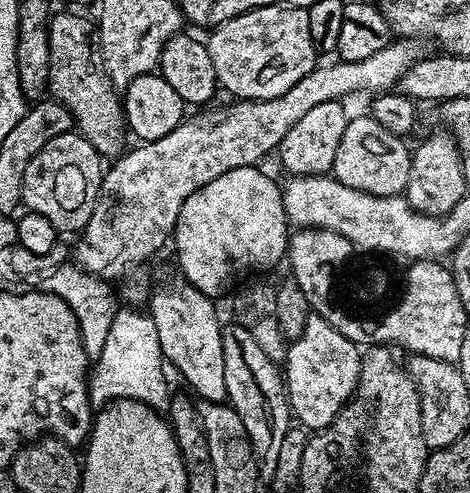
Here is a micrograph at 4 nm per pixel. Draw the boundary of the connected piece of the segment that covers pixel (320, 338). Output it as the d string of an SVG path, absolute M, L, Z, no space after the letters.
M309 314L307 325L303 325L303 333L288 344L283 360L289 410L302 428L313 433L322 431L345 408L345 402L357 388L362 354L358 344L343 337L343 333L339 333L339 329L335 329L335 325L328 323L322 315Z

